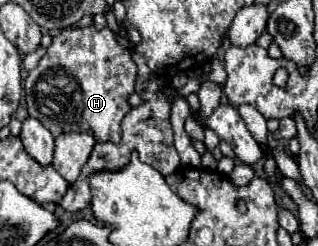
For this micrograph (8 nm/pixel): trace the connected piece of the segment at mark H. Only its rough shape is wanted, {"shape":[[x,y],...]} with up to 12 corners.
{"shape":[[66,28],[24,82],[54,136],[120,140],[136,64],[110,28]]}

